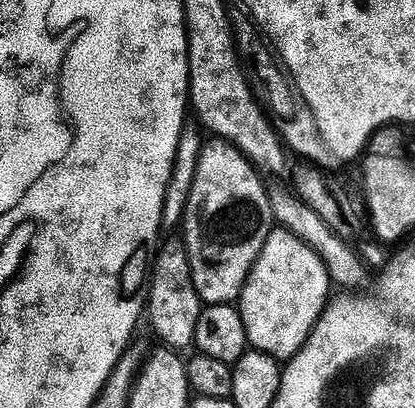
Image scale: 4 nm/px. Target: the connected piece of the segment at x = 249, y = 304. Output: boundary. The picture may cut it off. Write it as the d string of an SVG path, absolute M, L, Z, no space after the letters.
M275 229L263 245L239 300L249 346L275 360L288 361L303 349L330 302L331 280L325 263L295 233Z

